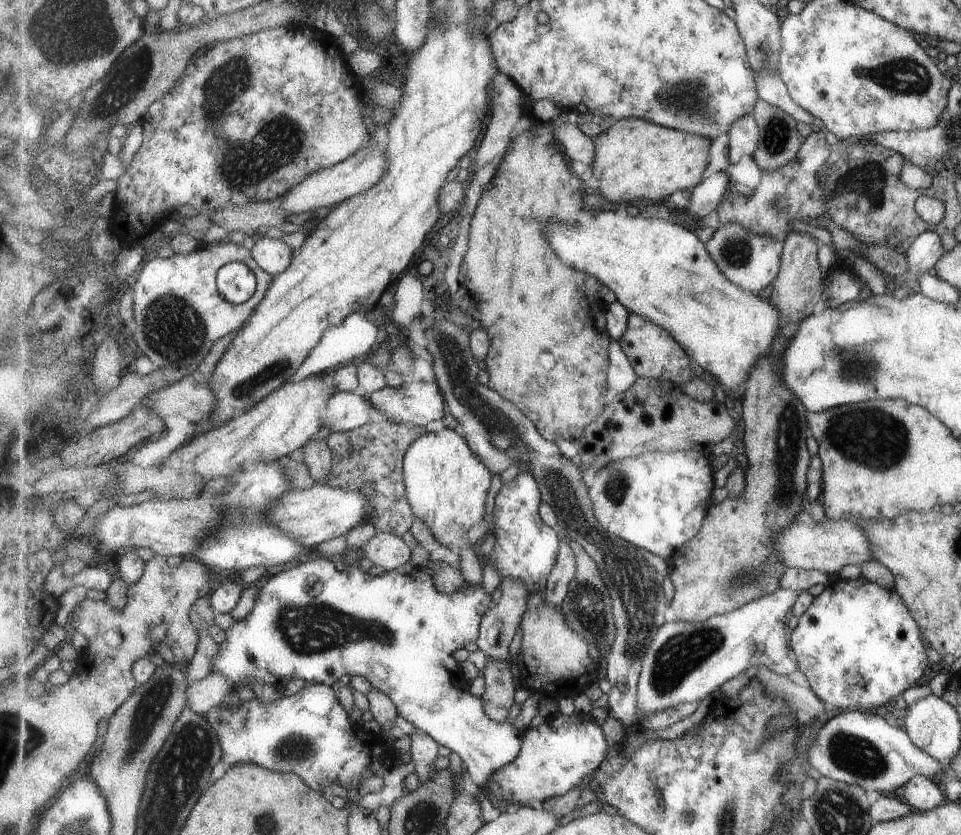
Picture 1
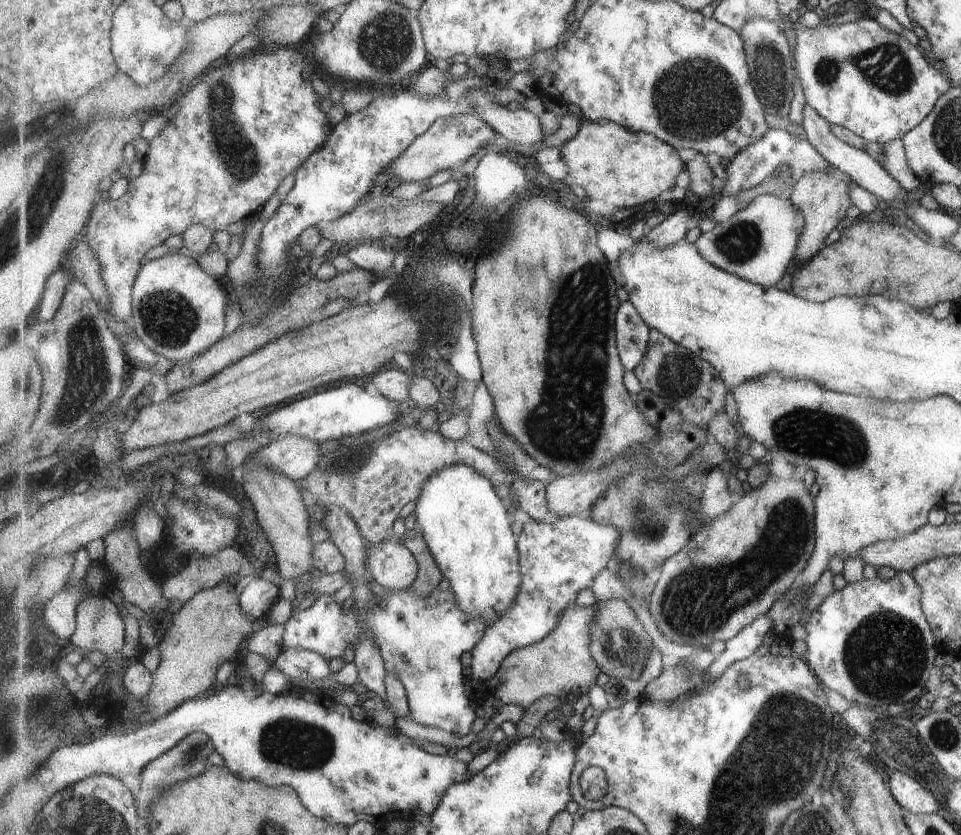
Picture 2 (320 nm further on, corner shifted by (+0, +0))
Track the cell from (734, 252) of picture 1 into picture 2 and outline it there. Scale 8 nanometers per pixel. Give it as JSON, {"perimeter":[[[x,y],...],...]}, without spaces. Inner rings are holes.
{"perimeter":[[[765,194],[753,200],[726,222],[702,234],[695,242],[701,255],[710,264],[730,274],[762,286],[777,286],[796,261],[797,244],[805,229],[805,216],[795,208],[790,198]]]}

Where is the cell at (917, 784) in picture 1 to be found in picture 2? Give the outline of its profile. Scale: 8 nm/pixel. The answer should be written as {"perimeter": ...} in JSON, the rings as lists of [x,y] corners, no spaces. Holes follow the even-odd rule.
{"perimeter":[[[893,771],[889,774],[889,789],[893,799],[901,804],[903,810],[912,814],[933,814],[940,808],[940,802],[927,788],[924,788],[915,777],[905,772]]]}

